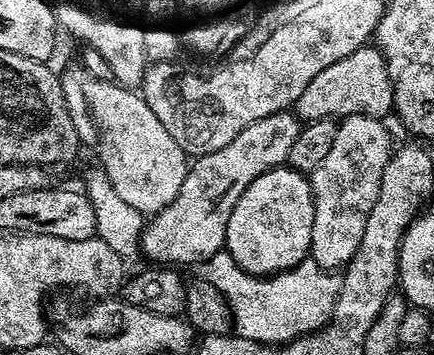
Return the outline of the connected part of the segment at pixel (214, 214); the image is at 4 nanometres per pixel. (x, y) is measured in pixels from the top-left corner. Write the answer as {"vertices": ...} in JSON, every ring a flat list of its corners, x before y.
{"vertices":[[292,110,271,113,271,117,251,121,251,125,237,134,235,141,223,145,223,149,196,156,178,196,144,224,140,254,145,254,157,265,200,265,204,259,222,251,227,237,227,217,231,217,235,201,243,197,243,189,247,189,255,177,282,166,288,160,291,144,295,137,299,137,302,126,302,120]]}

